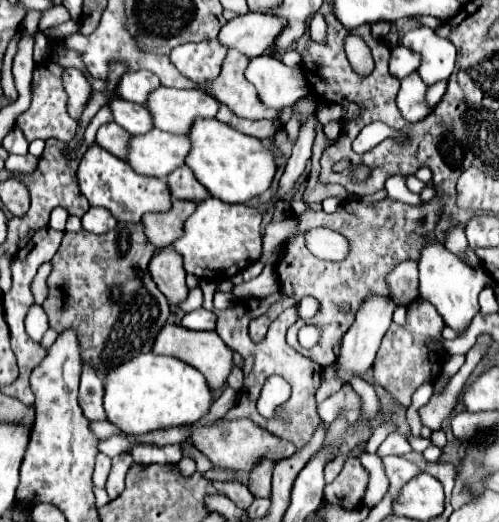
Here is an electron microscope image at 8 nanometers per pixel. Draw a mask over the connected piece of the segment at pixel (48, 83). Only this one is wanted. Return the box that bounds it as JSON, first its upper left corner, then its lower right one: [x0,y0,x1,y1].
[17,60,77,142]

